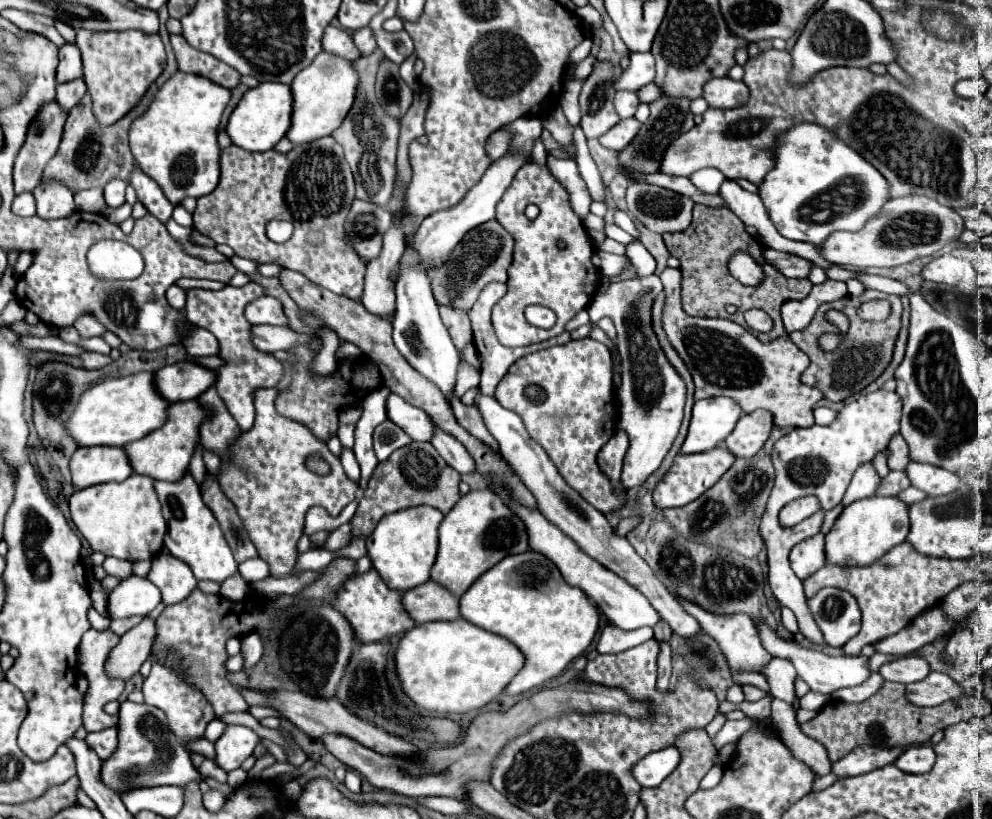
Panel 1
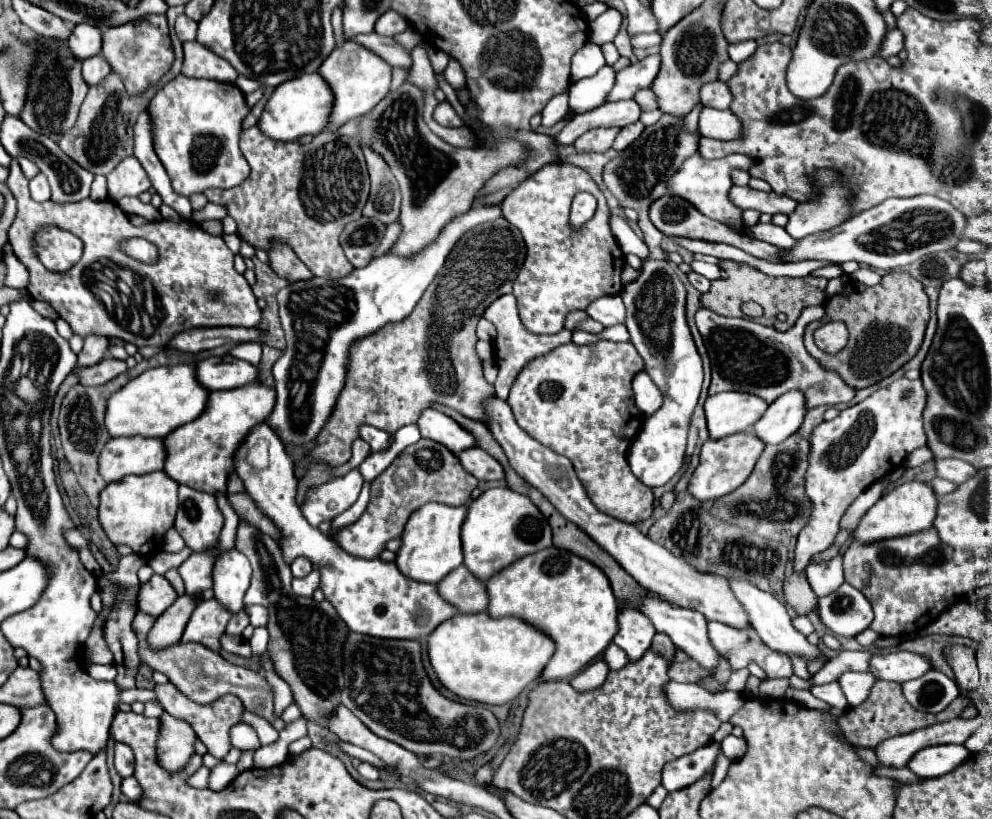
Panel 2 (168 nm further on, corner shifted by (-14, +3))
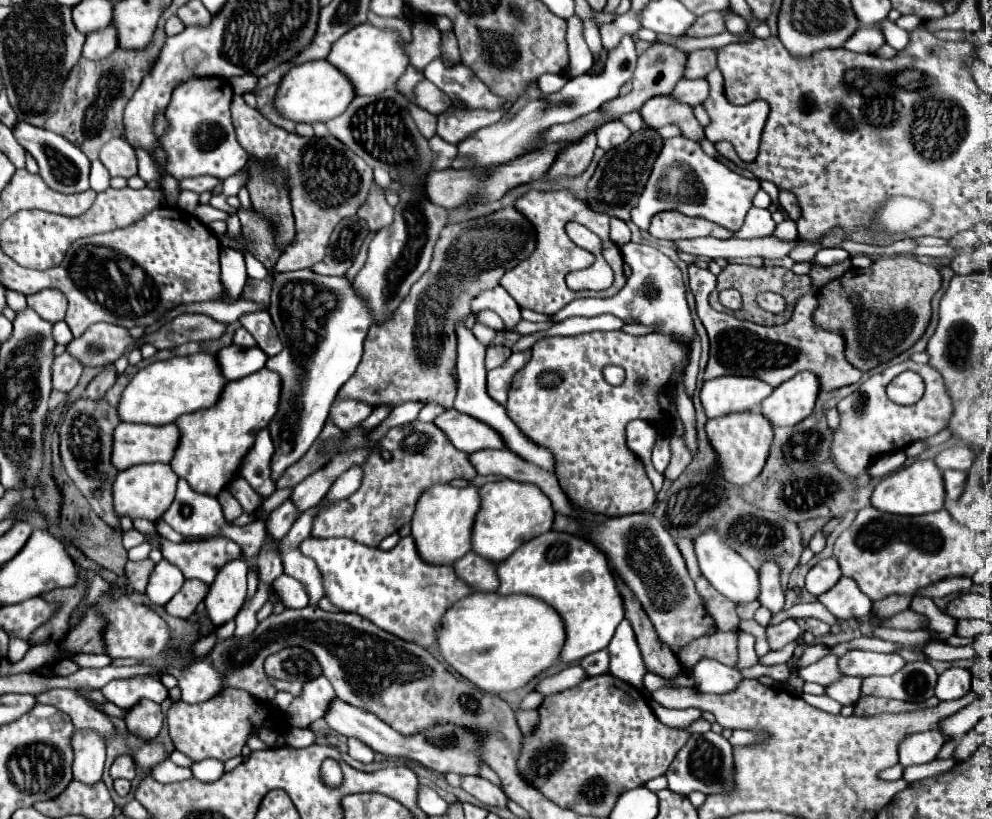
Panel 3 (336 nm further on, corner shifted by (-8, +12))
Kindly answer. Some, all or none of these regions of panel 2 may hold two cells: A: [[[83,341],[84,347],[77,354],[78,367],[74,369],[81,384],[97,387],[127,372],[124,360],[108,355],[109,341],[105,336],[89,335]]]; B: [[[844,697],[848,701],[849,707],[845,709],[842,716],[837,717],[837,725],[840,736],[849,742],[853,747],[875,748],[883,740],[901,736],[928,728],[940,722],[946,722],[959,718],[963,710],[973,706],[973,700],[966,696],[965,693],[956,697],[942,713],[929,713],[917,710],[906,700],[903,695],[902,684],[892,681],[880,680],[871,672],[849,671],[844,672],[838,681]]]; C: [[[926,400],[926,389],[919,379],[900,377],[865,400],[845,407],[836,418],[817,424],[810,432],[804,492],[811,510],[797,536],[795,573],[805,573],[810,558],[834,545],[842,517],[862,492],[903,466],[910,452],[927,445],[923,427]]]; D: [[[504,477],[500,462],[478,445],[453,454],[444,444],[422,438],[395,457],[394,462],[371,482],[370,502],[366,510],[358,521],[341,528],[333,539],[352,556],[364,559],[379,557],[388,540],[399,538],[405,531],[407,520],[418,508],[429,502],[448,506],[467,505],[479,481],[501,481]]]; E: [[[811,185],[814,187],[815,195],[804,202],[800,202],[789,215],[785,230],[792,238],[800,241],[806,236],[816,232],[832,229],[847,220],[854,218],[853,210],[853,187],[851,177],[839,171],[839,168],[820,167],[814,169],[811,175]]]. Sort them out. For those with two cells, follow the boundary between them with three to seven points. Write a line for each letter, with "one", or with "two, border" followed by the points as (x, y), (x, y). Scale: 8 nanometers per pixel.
A: two, border (108, 355), (102, 357), (96, 363), (78, 366)
B: two, border (879, 679), (870, 688), (863, 701), (849, 707)
C: one
D: two, border (455, 454), (459, 463), (479, 480)
E: one

